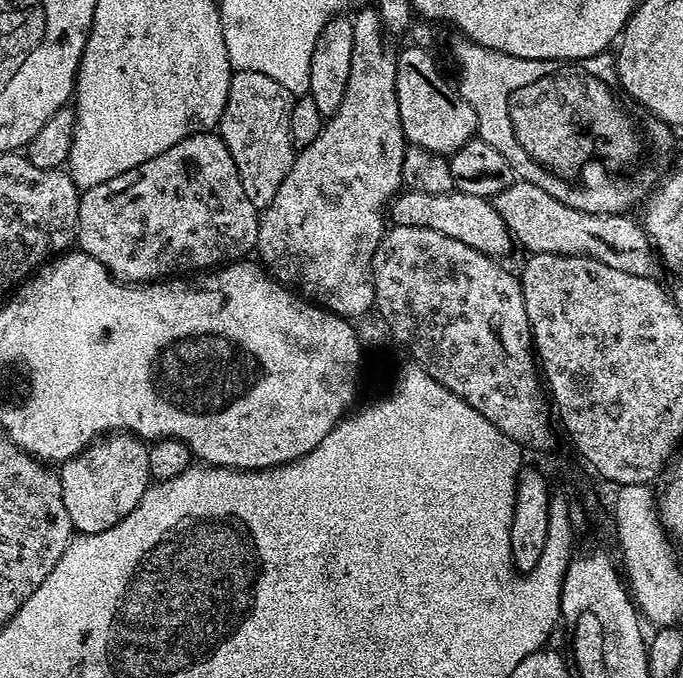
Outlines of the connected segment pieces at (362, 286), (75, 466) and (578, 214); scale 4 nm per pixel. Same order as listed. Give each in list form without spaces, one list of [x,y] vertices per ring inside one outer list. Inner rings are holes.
[[[369,6],[361,10],[357,16],[351,17],[354,26],[354,50],[350,57],[350,82],[346,82],[346,94],[342,94],[342,106],[330,117],[327,117],[324,129],[310,142],[310,146],[299,149],[296,160],[292,164],[290,174],[282,178],[282,186],[278,186],[278,194],[274,194],[274,202],[267,204],[259,213],[260,225],[258,226],[258,238],[256,239],[255,251],[260,252],[259,263],[265,269],[270,270],[272,279],[284,285],[286,288],[295,290],[305,300],[311,300],[320,308],[332,312],[335,316],[345,318],[357,318],[363,312],[372,312],[376,303],[374,286],[372,285],[372,259],[382,242],[386,231],[386,209],[390,201],[401,191],[404,179],[402,178],[402,158],[406,141],[402,122],[398,118],[398,94],[396,93],[396,57],[388,45],[389,37],[383,26],[382,18],[375,7]]]
[[[113,431],[59,465],[62,502],[66,502],[70,522],[77,533],[98,534],[110,530],[110,526],[122,522],[142,502],[142,494],[146,494],[152,480],[148,450],[149,445],[139,436]]]
[[[516,178],[513,179],[502,194],[494,197],[495,208],[502,216],[503,222],[508,227],[513,241],[524,248],[529,248],[529,253],[558,254],[559,256],[589,256],[606,266],[614,266],[614,270],[623,270],[625,274],[638,274],[642,278],[657,279],[662,272],[662,261],[652,246],[652,239],[639,219],[631,220],[628,214],[615,216],[614,214],[590,214],[582,210],[574,210],[574,206],[566,206],[558,202],[558,198],[550,198],[546,190],[534,186],[530,182]]]

